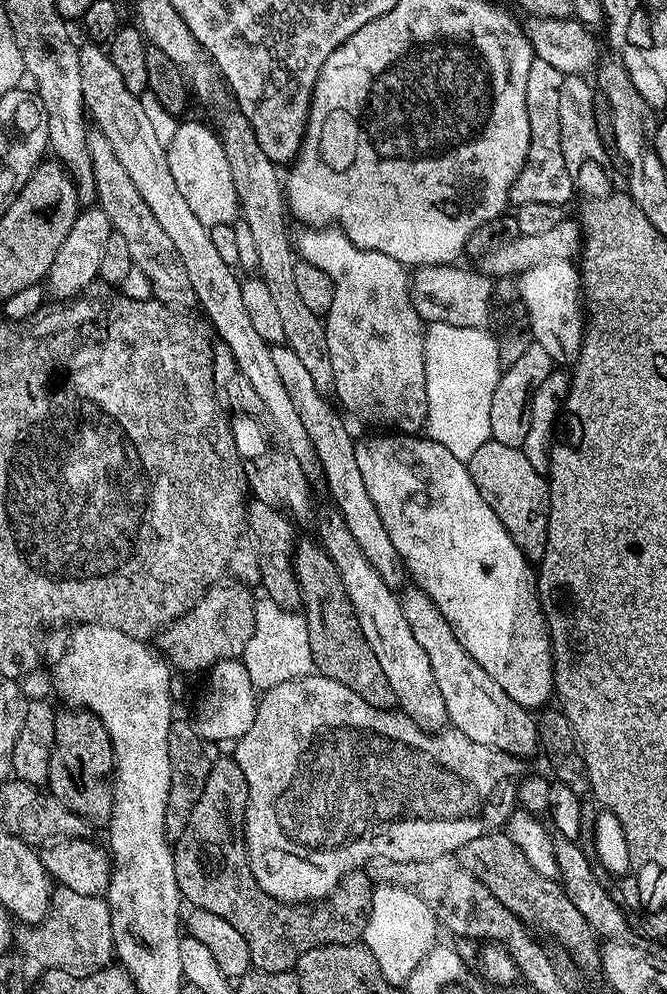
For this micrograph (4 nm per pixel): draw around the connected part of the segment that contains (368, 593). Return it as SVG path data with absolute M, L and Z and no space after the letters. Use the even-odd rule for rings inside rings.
M331 515L321 522L318 538L330 554L334 566L338 566L338 574L342 574L342 586L346 586L350 606L354 606L358 626L362 626L362 634L366 642L370 642L370 650L374 650L386 679L390 681L399 711L405 712L423 732L435 734L449 723L449 718L446 701L435 682L426 650L418 646L418 641L410 630L410 623L402 612L399 595L390 586L386 586L386 582L382 582L382 574L378 574L378 570L370 564L370 558L366 558L362 546L358 546L354 534L350 534L343 516Z

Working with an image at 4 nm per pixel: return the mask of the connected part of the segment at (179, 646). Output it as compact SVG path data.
M224 582L208 589L185 616L179 616L159 633L158 648L163 659L180 674L204 674L223 660L241 659L246 650L246 642L250 642L250 634L254 634L257 597L252 596L252 591L251 587L239 582Z

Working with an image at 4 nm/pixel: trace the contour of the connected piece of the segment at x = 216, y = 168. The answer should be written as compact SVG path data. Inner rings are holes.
M187 120L177 123L174 142L166 146L170 175L174 177L174 183L178 185L182 198L186 198L190 210L194 210L198 222L209 229L223 223L235 225L240 216L240 203L234 190L234 178L230 178L230 162L226 162L226 150L222 150L219 135L209 125L208 129L196 120Z

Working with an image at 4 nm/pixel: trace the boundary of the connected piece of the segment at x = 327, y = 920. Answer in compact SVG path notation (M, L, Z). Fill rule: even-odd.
M221 755L206 778L205 789L198 798L196 806L190 810L190 822L186 822L186 830L182 830L182 838L174 841L174 874L180 887L180 895L189 900L192 908L210 910L210 914L218 914L246 938L246 946L250 946L252 968L258 972L287 972L295 969L296 964L306 954L306 950L314 950L323 944L354 944L363 937L364 927L372 905L374 882L367 871L347 872L340 880L340 885L323 900L313 900L306 904L286 904L275 900L254 878L248 865L248 851L244 845L244 807L248 801L246 774L231 756Z

